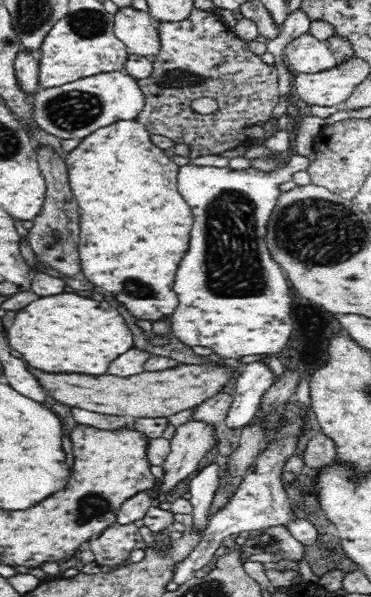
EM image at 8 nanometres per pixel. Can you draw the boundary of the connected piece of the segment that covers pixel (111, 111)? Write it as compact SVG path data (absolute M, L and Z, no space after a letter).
M123 70L98 73L64 85L40 89L32 98L31 116L38 127L62 139L81 140L115 121L135 120L146 101L138 80Z

